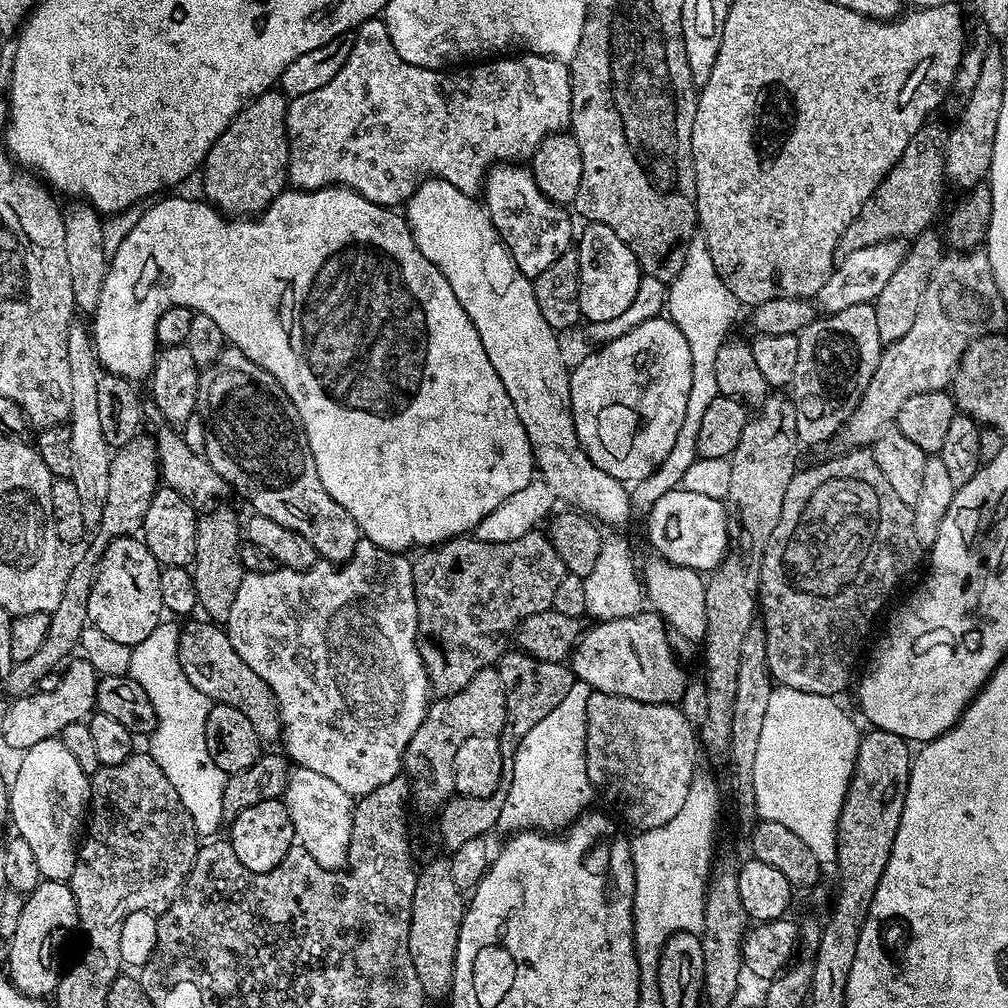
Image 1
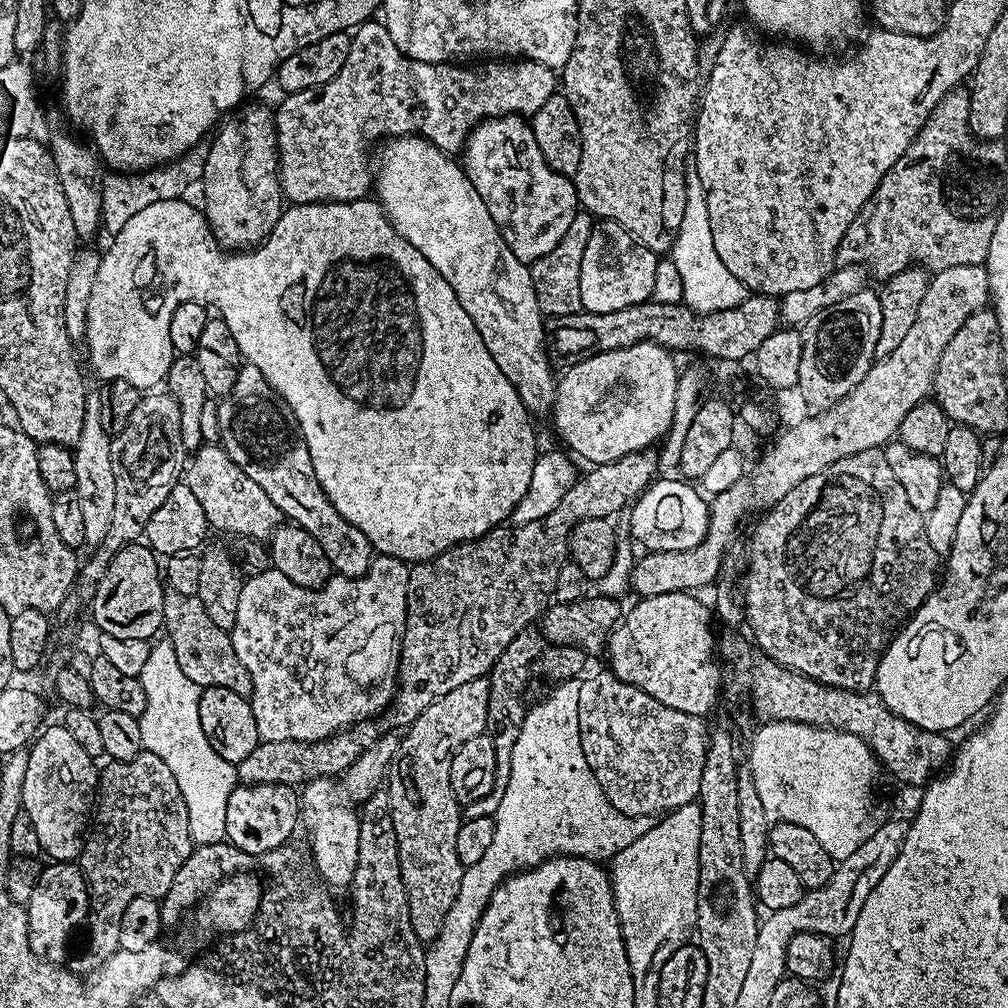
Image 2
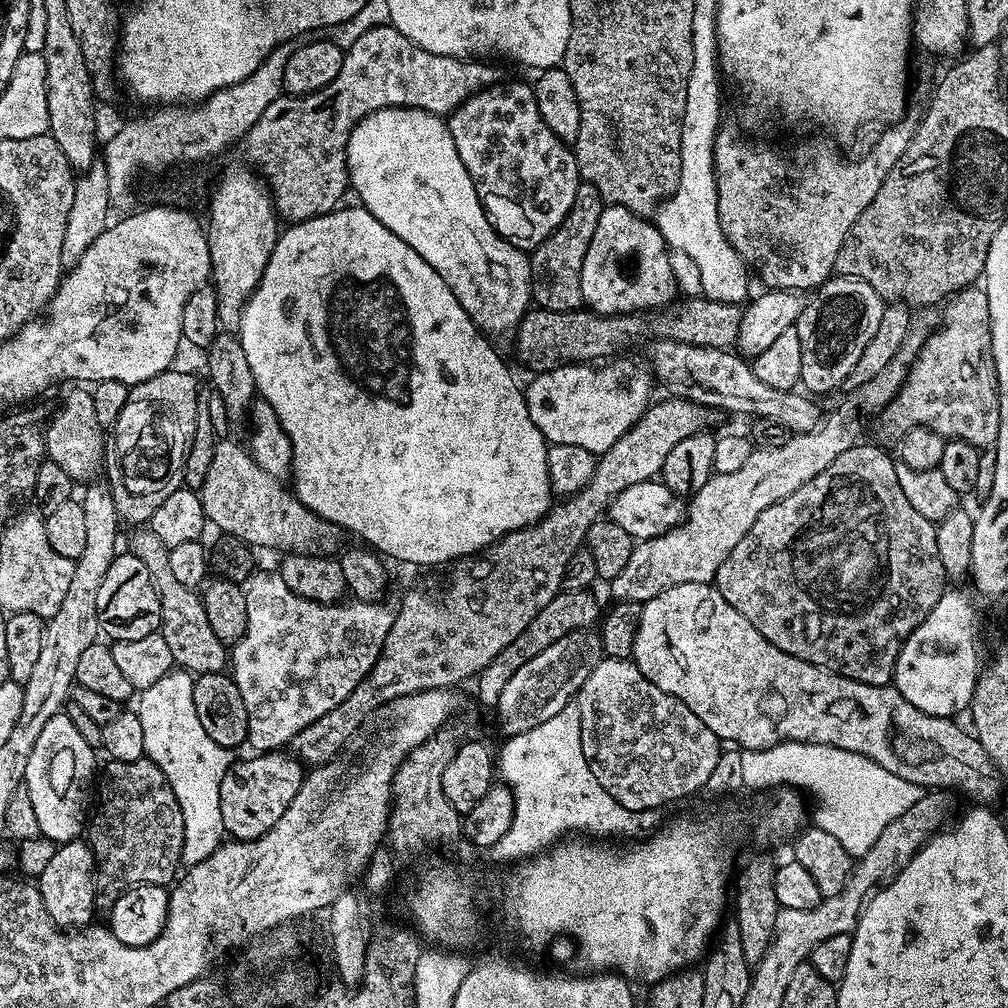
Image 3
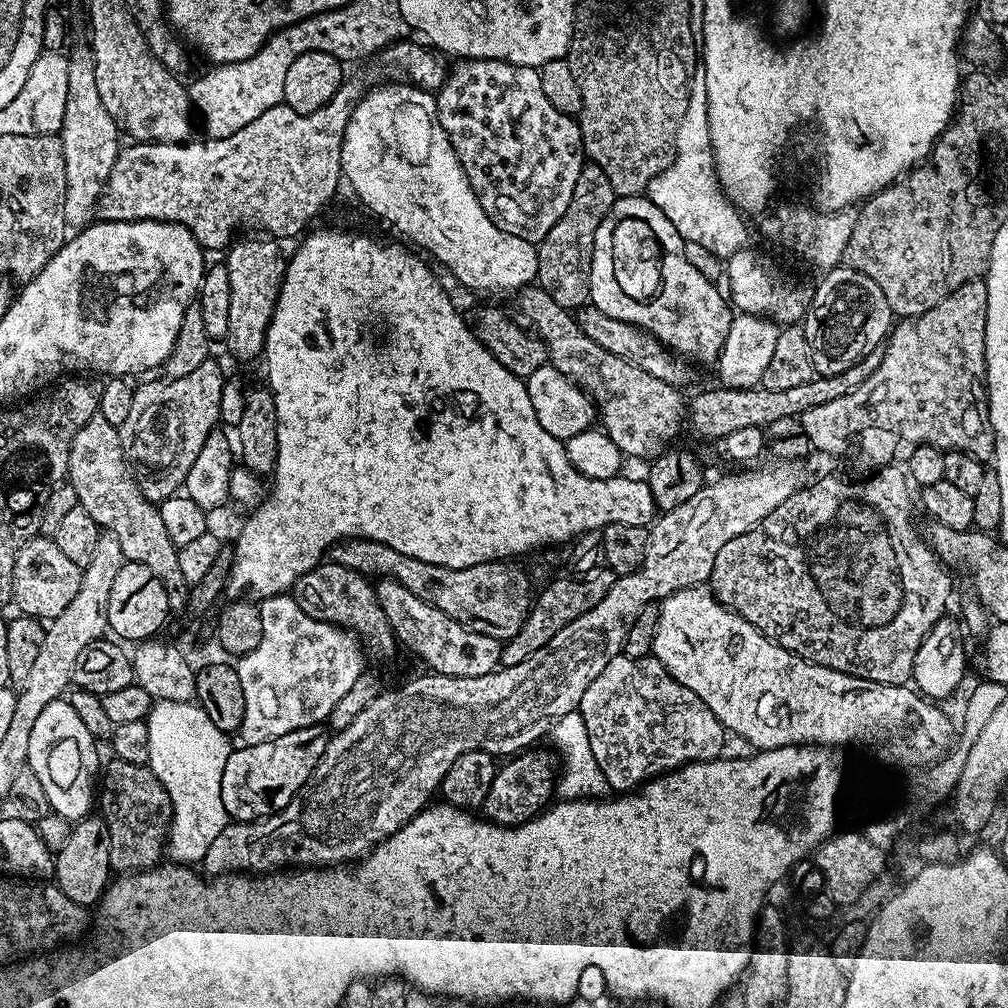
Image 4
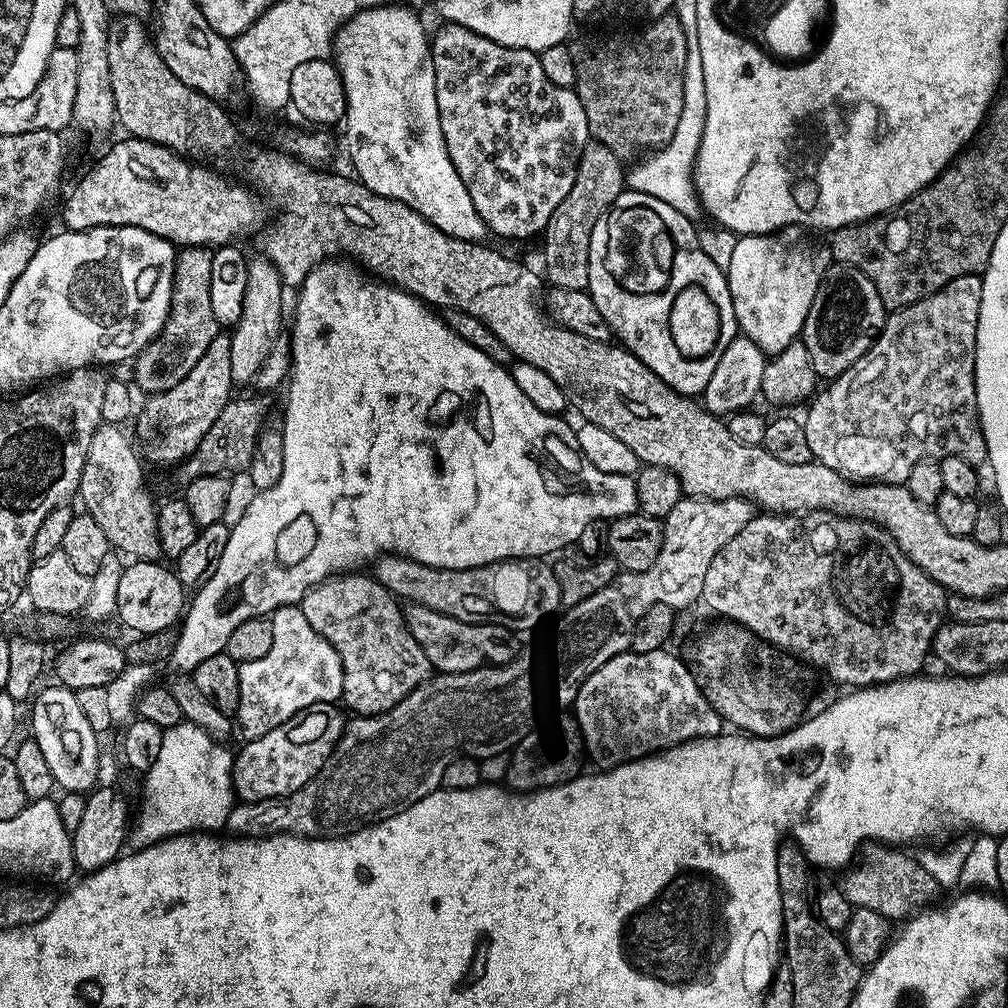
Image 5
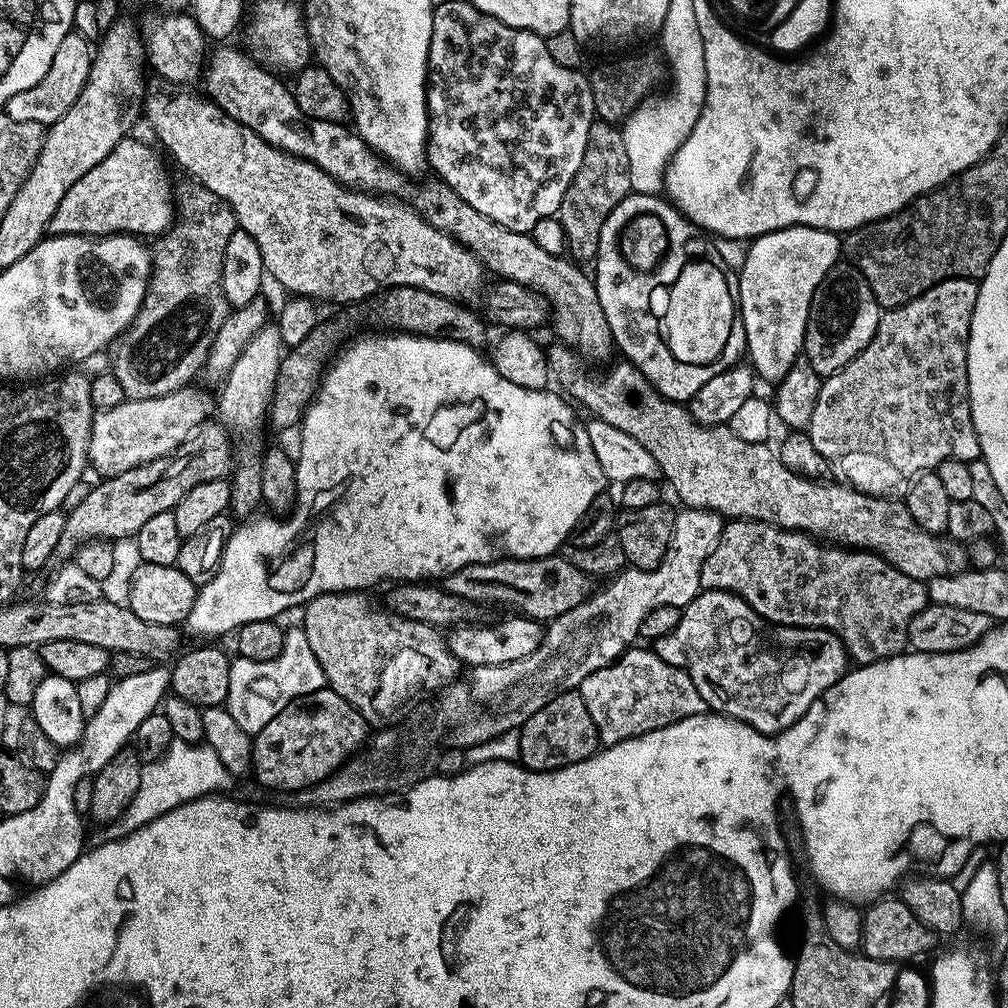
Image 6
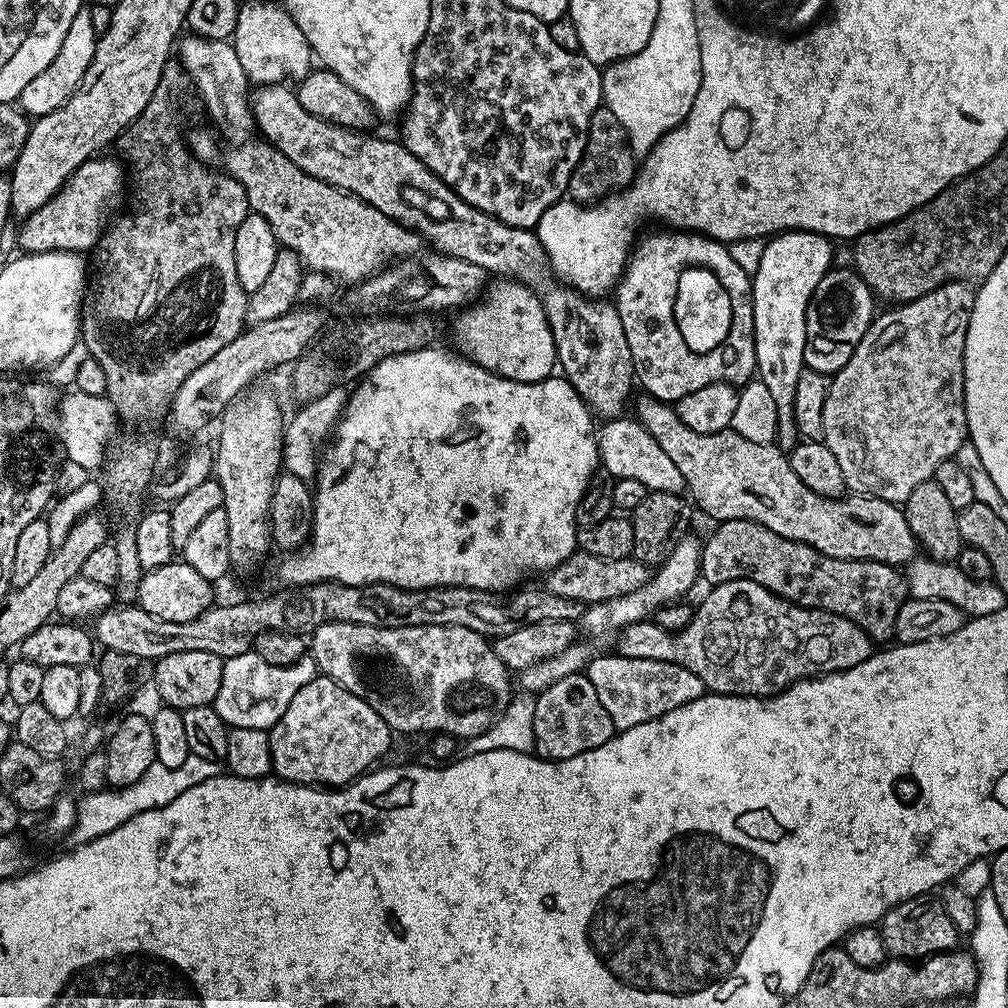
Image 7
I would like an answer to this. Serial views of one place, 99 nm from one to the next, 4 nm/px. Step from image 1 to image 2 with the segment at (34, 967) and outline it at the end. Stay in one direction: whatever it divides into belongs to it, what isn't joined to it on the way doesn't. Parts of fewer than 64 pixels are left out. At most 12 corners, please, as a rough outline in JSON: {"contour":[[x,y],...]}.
{"contour":[[76,862],[41,867],[28,903],[30,950],[60,962],[88,918]]}

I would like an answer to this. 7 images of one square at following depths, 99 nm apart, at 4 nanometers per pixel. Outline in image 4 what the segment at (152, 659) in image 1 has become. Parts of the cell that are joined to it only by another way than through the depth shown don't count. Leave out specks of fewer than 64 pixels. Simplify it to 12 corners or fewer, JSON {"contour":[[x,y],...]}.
{"contour":[[157,700],[147,767],[172,803],[166,856],[196,866],[230,823],[234,747],[195,702]]}

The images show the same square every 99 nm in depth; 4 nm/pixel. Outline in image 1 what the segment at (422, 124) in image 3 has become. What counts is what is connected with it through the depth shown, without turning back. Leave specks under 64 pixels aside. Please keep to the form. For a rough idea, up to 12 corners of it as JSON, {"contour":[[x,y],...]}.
{"contour":[[428,178],[406,219],[466,310],[557,501],[629,489],[580,445],[570,368],[481,201]]}

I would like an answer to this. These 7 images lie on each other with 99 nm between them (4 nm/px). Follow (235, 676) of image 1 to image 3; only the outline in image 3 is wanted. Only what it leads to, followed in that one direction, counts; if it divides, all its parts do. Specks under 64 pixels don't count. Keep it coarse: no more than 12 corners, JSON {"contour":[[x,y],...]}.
{"contour":[[136,530],[131,555],[160,595],[159,633],[189,674],[223,672],[230,652],[201,593],[170,571],[168,547]]}

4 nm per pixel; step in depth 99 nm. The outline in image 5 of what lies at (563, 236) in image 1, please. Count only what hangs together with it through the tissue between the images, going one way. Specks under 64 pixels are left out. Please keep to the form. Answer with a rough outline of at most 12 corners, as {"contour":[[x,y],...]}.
{"contour":[[445,23],[438,118],[489,233],[543,233],[590,139],[539,55]]}

